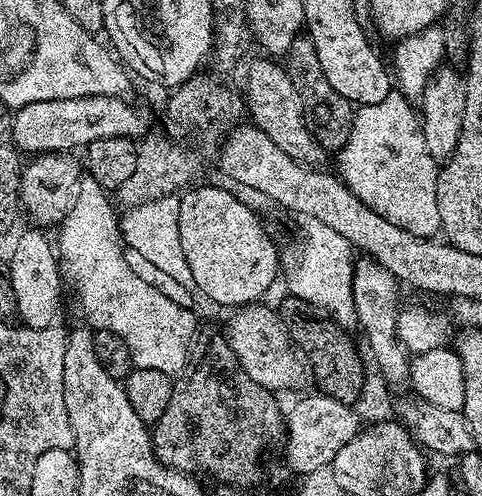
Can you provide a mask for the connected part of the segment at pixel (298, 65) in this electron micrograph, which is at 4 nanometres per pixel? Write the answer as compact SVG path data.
M300 34L294 39L284 57L284 67L288 78L292 78L292 90L296 90L296 98L302 107L304 122L316 138L316 142L327 150L337 150L345 146L348 142L348 134L352 134L356 108L348 98L344 98L344 94L336 94L336 90L332 90L332 85L320 66L316 46L311 42L309 35Z

